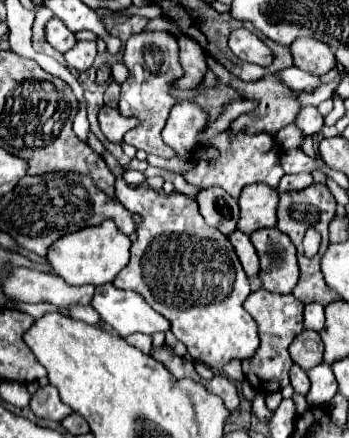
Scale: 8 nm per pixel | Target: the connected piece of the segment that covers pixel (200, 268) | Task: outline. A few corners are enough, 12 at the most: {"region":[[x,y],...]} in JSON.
{"region":[[130,187],[142,217],[118,289],[220,371],[258,349],[250,285],[192,197]]}

